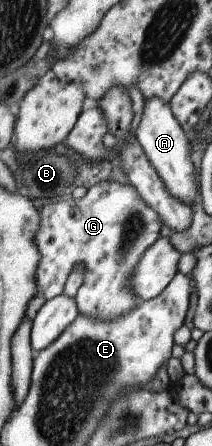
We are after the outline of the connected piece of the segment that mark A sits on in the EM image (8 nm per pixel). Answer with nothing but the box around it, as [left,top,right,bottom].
[135,96,196,206]

